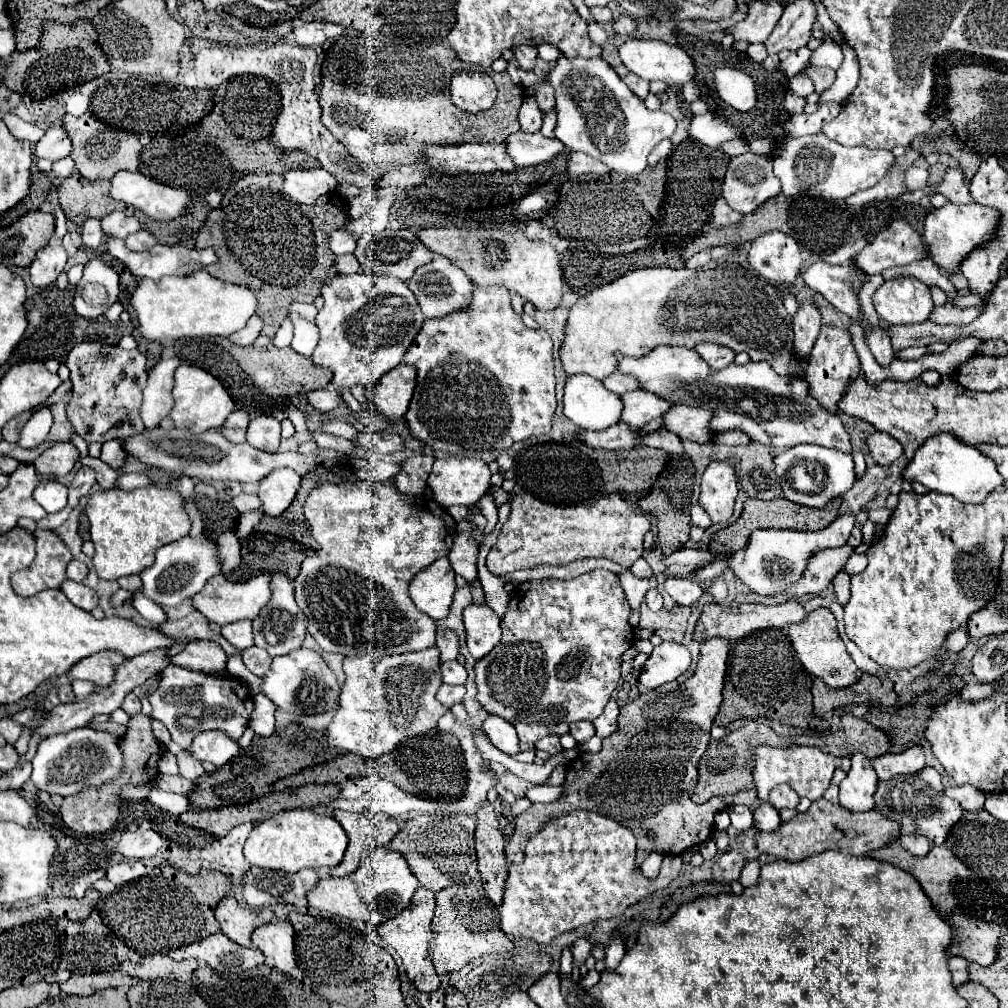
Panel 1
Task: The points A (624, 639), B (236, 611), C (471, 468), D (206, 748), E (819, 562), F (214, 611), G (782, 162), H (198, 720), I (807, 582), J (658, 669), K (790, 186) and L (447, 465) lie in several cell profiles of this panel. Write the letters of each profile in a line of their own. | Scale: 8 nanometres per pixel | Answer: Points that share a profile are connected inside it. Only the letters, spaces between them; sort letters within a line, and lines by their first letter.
A
B F
C L
D
E I
G K
H
J

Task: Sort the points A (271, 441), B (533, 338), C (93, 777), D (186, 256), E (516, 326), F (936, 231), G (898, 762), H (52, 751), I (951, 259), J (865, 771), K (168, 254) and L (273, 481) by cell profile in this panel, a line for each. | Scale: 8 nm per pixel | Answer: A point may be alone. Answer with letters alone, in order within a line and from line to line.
A
B E
C H
D K
F I
G
J
L

